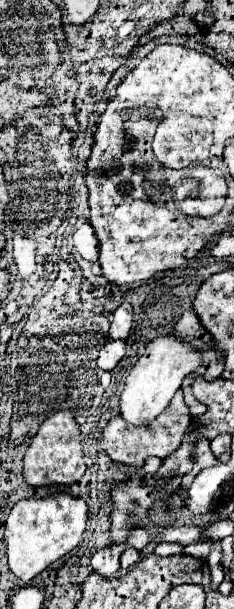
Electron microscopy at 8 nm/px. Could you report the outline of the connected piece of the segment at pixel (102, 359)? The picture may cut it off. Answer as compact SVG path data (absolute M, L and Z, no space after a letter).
M107 341L103 345L103 349L99 351L99 359L97 365L105 371L111 371L125 355L125 343L123 341Z

